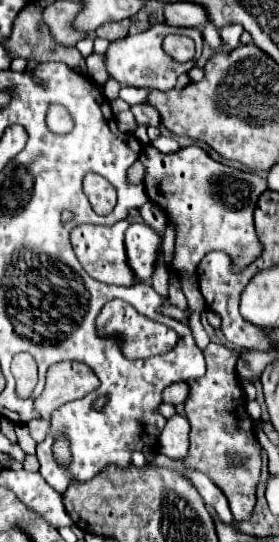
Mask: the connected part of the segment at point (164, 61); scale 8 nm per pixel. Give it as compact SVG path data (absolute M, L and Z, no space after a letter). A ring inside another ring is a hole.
M158 23L158 25L152 25L150 29L146 29L142 33L128 35L124 39L114 41L108 47L108 51L104 53L104 63L106 63L108 75L112 79L116 79L118 83L126 83L130 87L148 87L148 89L158 89L158 91L170 91L170 89L174 89L178 75L182 75L184 71L190 71L194 67L194 63L200 57L200 53L202 53L202 35L200 35L198 29L180 29L180 27L172 27L168 23ZM170 33L184 33L190 39L194 39L194 43L196 43L194 61L176 63L162 51L162 39L164 39L164 35L170 35ZM114 49L118 51L118 55L122 59L110 59L110 51L114 51Z

